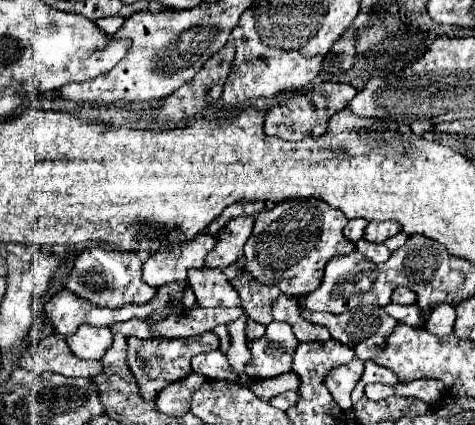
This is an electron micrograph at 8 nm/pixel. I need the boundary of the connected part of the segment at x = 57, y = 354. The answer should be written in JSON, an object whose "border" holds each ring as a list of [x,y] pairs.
{"border":[[[51,335],[37,341],[25,351],[23,361],[19,363],[23,363],[23,367],[29,369],[33,375],[51,371],[67,377],[95,377],[99,375],[99,371],[103,371],[101,361],[75,357],[67,349],[63,335]]]}

